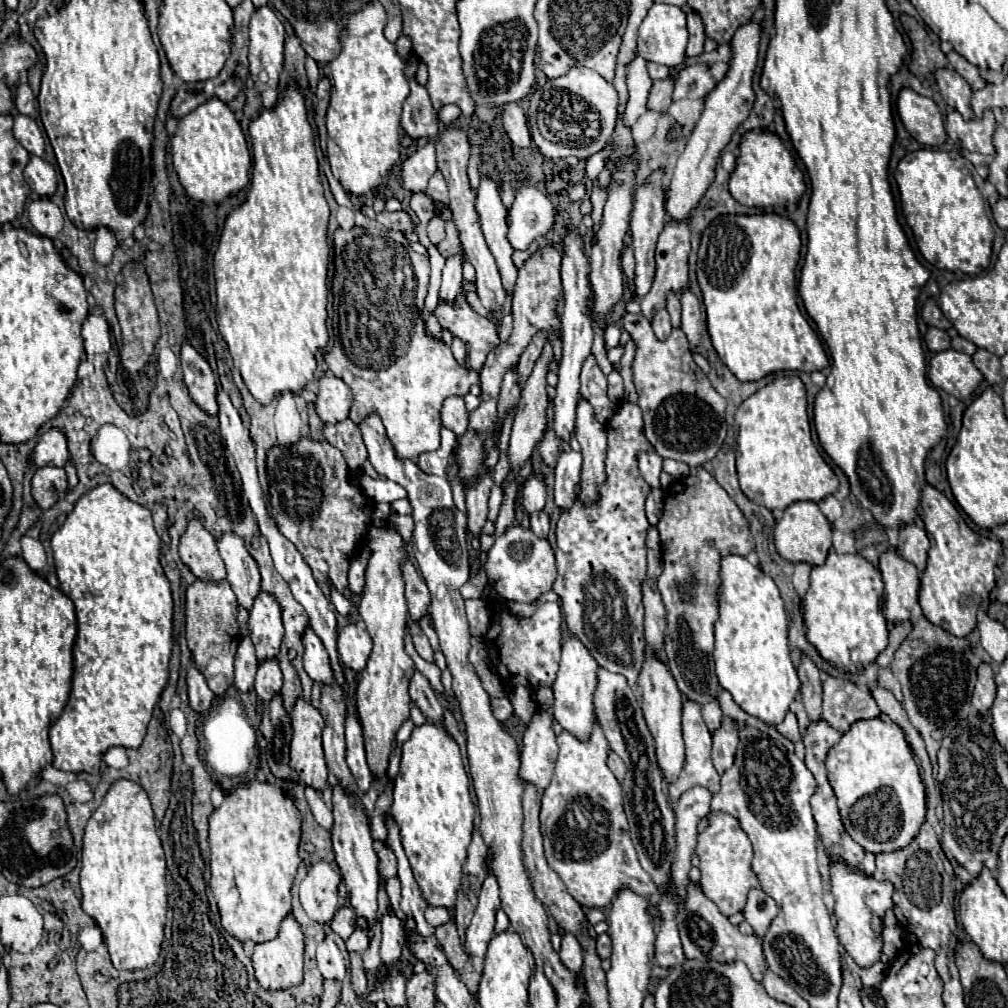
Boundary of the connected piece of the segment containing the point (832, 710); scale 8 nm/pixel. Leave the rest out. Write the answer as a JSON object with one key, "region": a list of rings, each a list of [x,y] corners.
{"region":[[[825,676],[823,680],[823,720],[829,722],[839,734],[845,734],[853,722],[881,718],[881,710],[875,704],[869,690],[855,686],[853,682]]]}

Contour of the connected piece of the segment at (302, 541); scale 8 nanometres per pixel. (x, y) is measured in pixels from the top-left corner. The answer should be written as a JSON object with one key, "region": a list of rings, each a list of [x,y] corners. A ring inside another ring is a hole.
{"region":[[[303,438],[297,444],[289,448],[271,448],[267,456],[267,472],[269,472],[269,506],[271,516],[275,518],[279,530],[289,538],[297,550],[303,554],[305,562],[311,566],[313,576],[321,590],[329,594],[329,588],[325,580],[329,578],[339,592],[345,594],[345,598],[353,598],[353,594],[347,588],[347,570],[351,564],[351,558],[357,550],[361,550],[365,542],[365,532],[369,526],[369,518],[373,512],[373,502],[361,492],[361,488],[355,484],[355,480],[349,474],[347,462],[343,454],[333,448],[329,442],[317,442],[311,438]]]}

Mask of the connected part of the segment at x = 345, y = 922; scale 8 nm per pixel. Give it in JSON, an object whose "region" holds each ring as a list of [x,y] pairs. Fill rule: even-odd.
{"region":[[[343,906],[343,908],[339,908],[339,912],[333,916],[331,928],[333,928],[333,932],[337,932],[343,940],[347,940],[347,938],[353,934],[353,930],[357,928],[355,922],[357,922],[355,910],[353,910],[351,906]]]}

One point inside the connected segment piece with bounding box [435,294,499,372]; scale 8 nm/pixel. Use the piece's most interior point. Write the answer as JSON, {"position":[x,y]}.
{"position":[480,334]}

